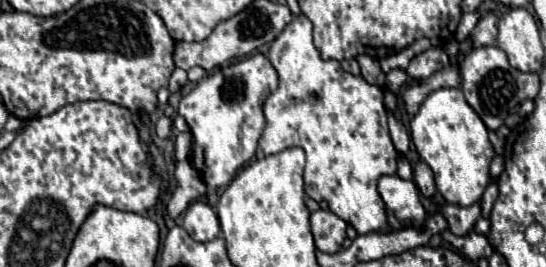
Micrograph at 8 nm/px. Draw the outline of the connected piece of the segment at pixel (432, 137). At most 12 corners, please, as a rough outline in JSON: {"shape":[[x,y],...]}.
{"shape":[[460,89],[430,93],[410,135],[448,203],[470,207],[494,149]]}

